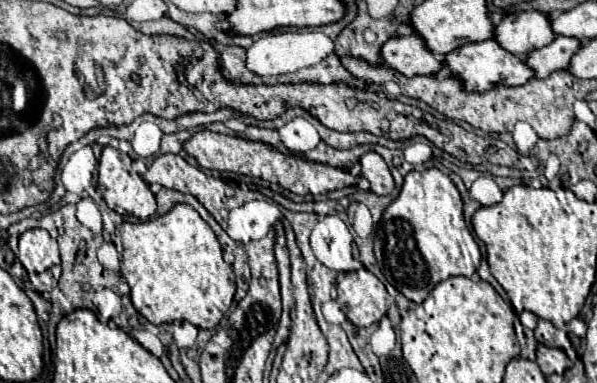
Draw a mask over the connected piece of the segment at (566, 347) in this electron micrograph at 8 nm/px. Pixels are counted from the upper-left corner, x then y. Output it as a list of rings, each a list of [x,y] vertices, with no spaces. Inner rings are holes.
[[[539,318],[537,328],[535,328],[535,338],[537,338],[539,344],[545,344],[545,346],[551,346],[551,348],[561,348],[572,361],[578,359],[577,352],[567,333],[553,326],[549,320]]]

